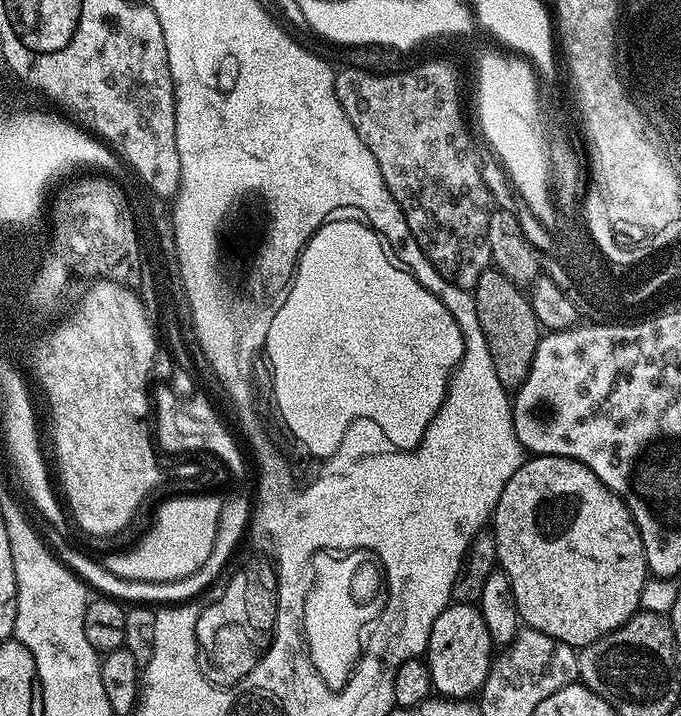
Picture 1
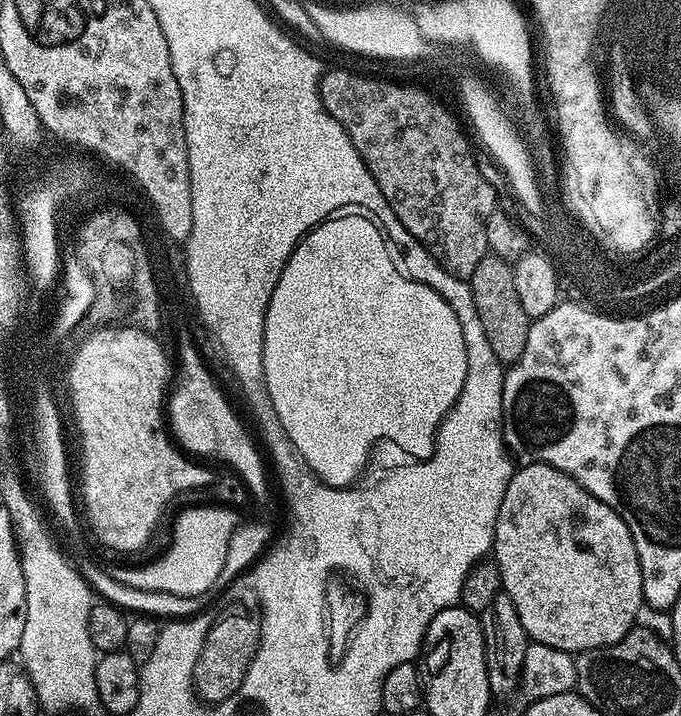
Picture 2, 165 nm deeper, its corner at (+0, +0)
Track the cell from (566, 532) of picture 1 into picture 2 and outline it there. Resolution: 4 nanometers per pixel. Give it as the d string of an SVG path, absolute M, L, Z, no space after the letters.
M528 462L520 467L513 471L510 482L506 486L506 494L502 498L502 506L498 510L496 529L492 539L492 552L494 553L494 562L500 571L502 592L512 600L529 641L542 646L554 646L554 650L573 654L589 652L592 648L605 648L618 642L624 635L632 631L635 625L635 614L644 604L642 566L638 562L638 550L634 546L634 538L630 534L627 522L618 515L615 508L606 506L606 502L594 498L594 494L587 492L574 478L570 478L554 466Z

